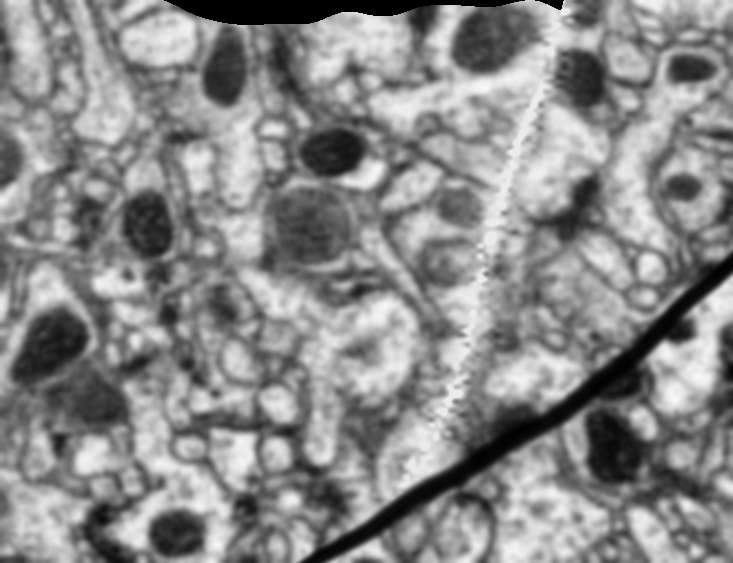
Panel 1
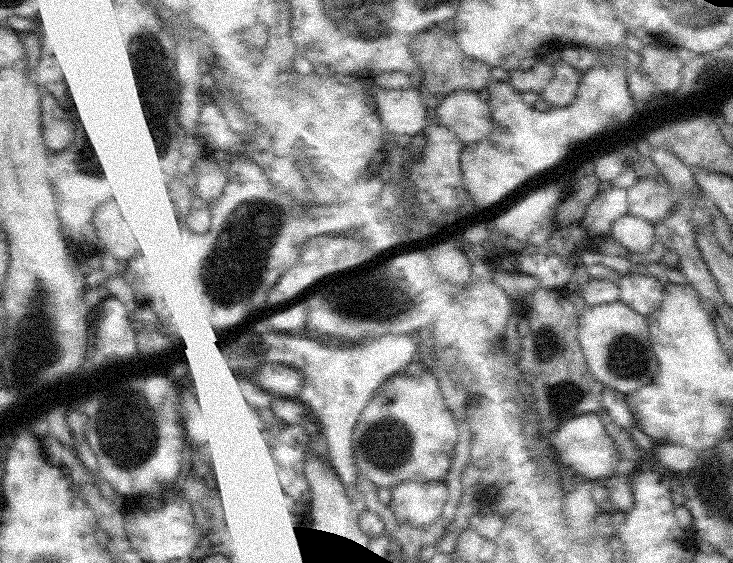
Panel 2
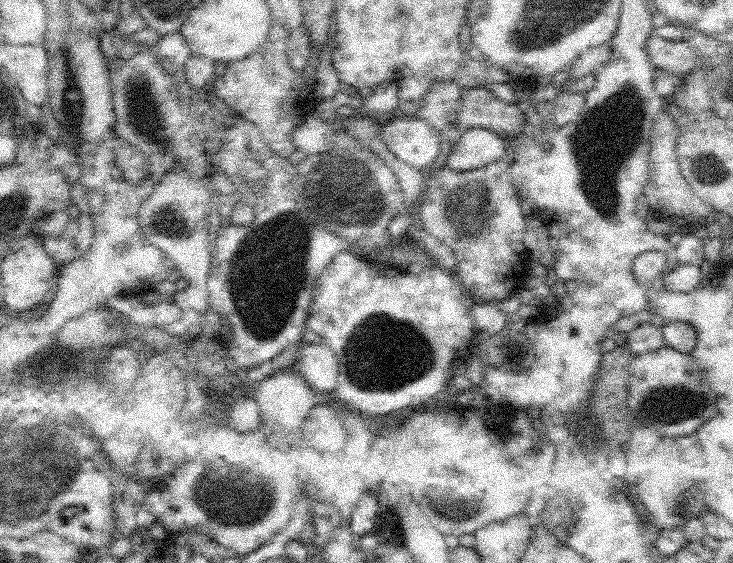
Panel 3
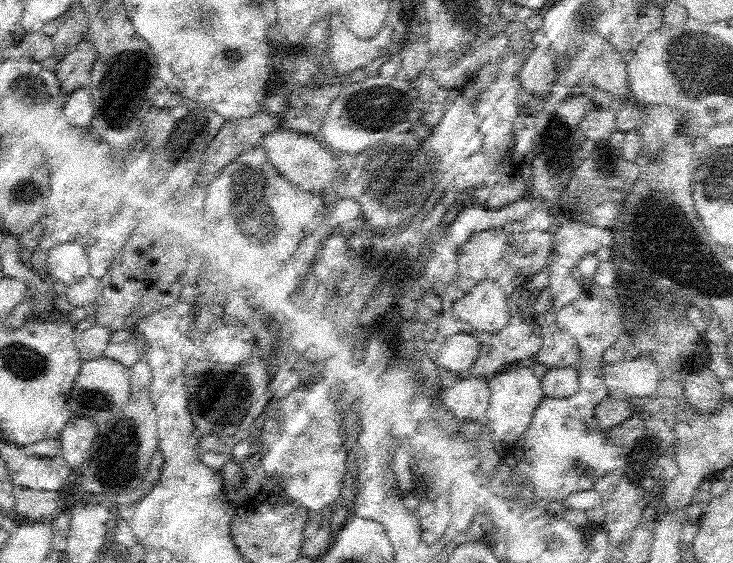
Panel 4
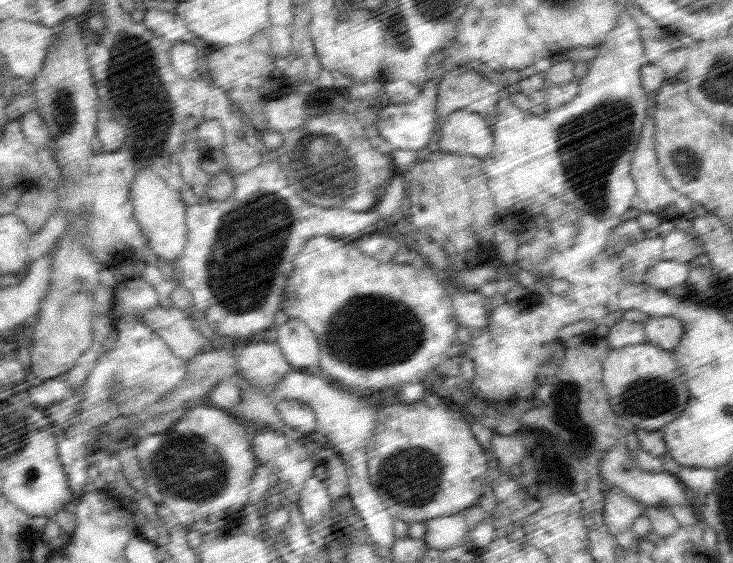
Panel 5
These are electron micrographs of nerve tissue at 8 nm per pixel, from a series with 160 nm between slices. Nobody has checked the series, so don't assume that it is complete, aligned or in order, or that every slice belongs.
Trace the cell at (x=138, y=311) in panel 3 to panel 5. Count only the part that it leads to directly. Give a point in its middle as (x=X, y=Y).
(x=140, y=370)

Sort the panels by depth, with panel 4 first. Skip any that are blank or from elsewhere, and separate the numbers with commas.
4, 1, 3, 5, 2

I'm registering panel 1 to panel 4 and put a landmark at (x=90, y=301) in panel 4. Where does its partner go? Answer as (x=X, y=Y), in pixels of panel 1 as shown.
(x=634, y=311)

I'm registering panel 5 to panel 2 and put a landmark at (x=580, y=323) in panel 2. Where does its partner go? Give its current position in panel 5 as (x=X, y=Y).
(x=608, y=365)

